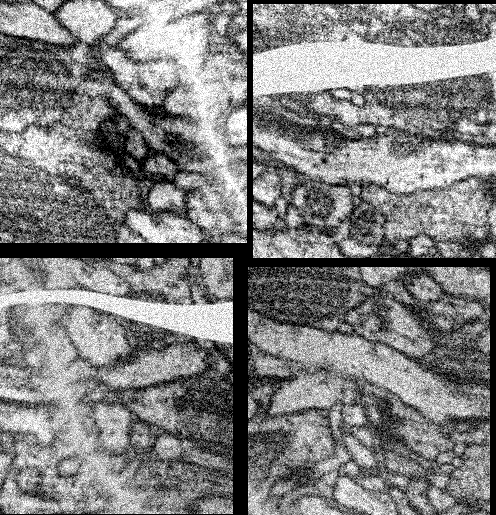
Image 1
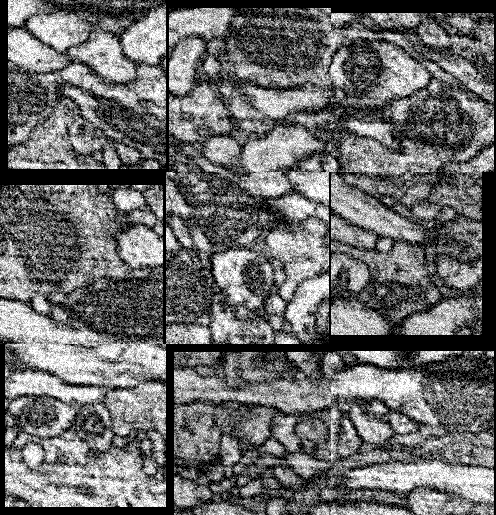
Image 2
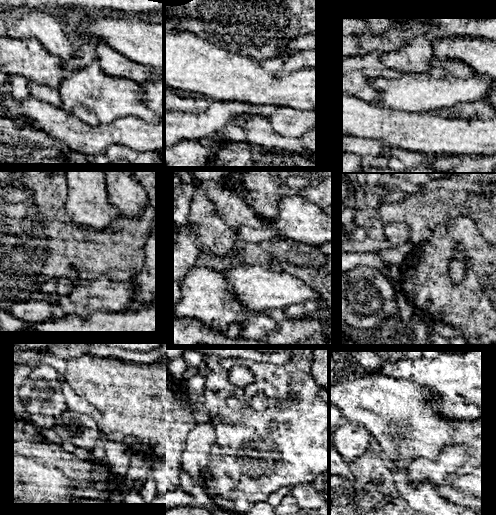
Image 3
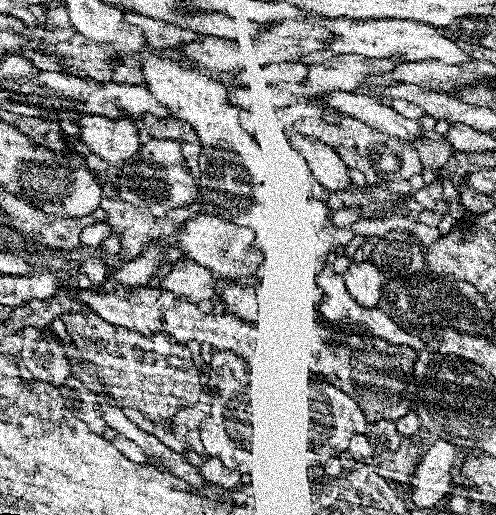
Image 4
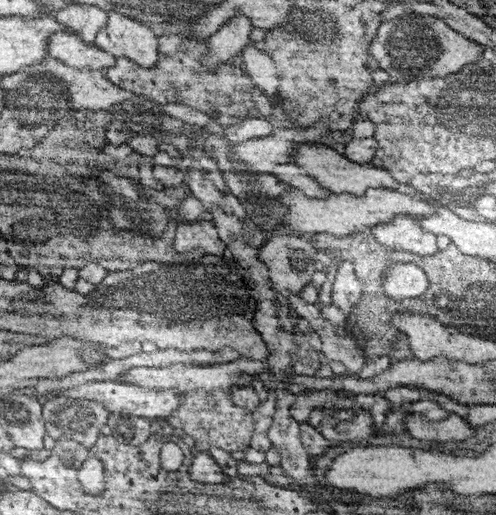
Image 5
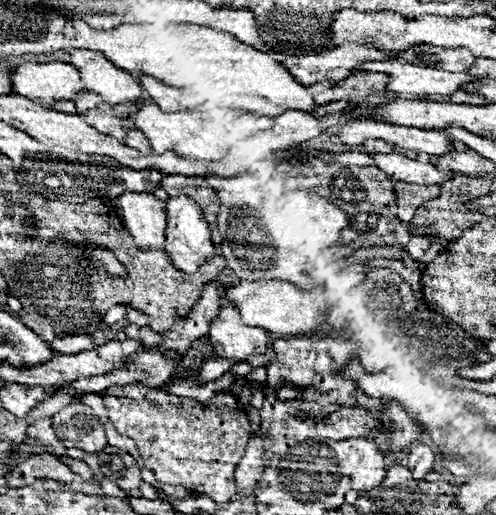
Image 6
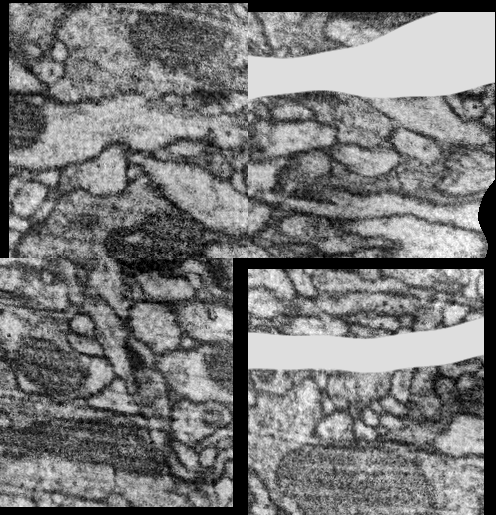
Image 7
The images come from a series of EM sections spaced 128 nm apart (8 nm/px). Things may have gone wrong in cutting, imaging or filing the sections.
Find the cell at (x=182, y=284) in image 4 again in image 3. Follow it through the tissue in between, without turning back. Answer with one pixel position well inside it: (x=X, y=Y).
(x=206, y=296)

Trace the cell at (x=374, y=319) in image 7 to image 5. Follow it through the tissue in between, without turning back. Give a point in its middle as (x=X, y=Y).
(x=247, y=398)

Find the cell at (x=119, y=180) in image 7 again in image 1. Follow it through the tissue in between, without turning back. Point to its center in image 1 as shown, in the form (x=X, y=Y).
(x=349, y=494)

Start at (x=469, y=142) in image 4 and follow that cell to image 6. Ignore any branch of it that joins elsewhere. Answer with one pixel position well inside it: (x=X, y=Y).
(x=466, y=162)

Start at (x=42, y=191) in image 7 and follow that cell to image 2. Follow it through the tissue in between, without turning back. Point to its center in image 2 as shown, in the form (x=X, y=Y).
(x=336, y=270)

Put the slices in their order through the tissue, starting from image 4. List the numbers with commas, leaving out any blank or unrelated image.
4, 6, 3, 1, 2, 5, 7

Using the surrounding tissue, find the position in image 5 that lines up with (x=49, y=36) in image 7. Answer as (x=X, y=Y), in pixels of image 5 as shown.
(x=353, y=118)

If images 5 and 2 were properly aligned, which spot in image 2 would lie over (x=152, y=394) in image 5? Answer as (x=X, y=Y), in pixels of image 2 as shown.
(x=117, y=390)

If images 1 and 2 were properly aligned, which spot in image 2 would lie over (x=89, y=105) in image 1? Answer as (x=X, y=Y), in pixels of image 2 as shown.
(x=63, y=113)

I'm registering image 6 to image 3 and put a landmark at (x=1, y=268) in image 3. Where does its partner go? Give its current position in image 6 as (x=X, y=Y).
(x=61, y=301)

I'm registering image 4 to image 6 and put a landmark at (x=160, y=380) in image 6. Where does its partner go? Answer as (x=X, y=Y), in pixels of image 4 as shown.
(x=118, y=313)

